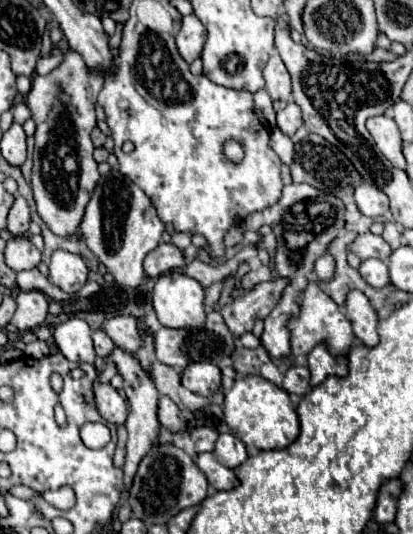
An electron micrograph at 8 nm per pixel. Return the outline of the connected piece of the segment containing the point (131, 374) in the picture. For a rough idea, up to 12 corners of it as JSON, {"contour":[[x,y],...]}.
{"contour":[[122,349],[110,361],[124,377],[130,413],[124,487],[158,441],[158,391]]}

